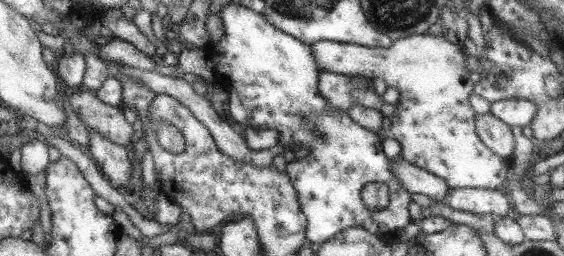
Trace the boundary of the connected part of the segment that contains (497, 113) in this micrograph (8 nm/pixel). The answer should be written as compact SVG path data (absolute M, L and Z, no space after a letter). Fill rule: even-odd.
M523 98L502 99L490 104L490 114L509 127L525 127L532 124L537 106Z

